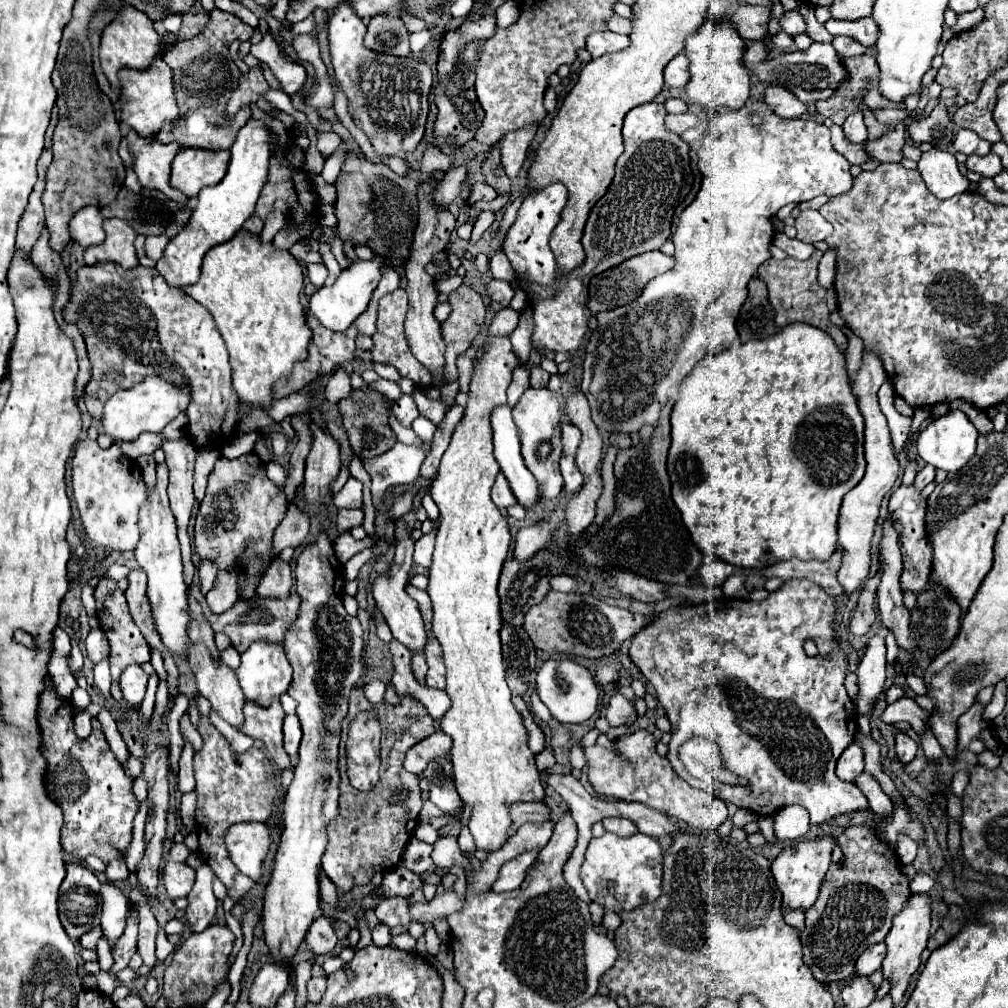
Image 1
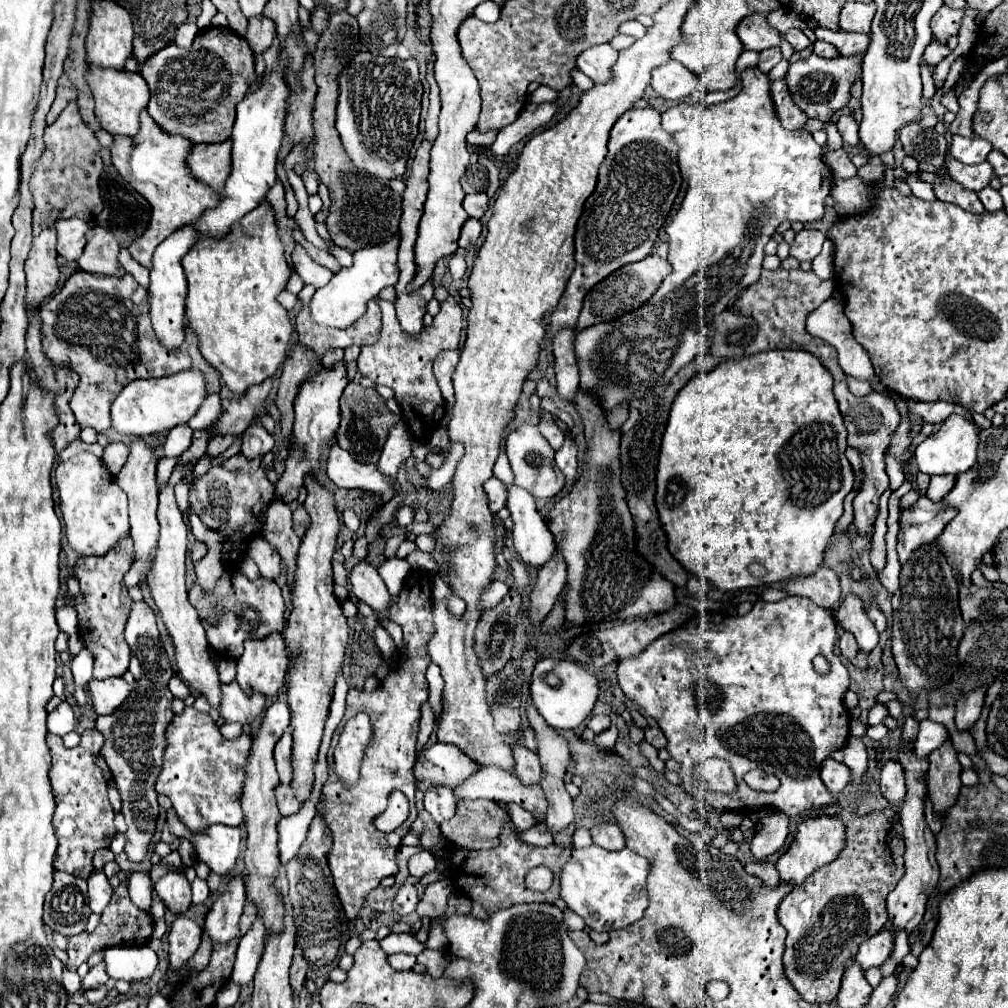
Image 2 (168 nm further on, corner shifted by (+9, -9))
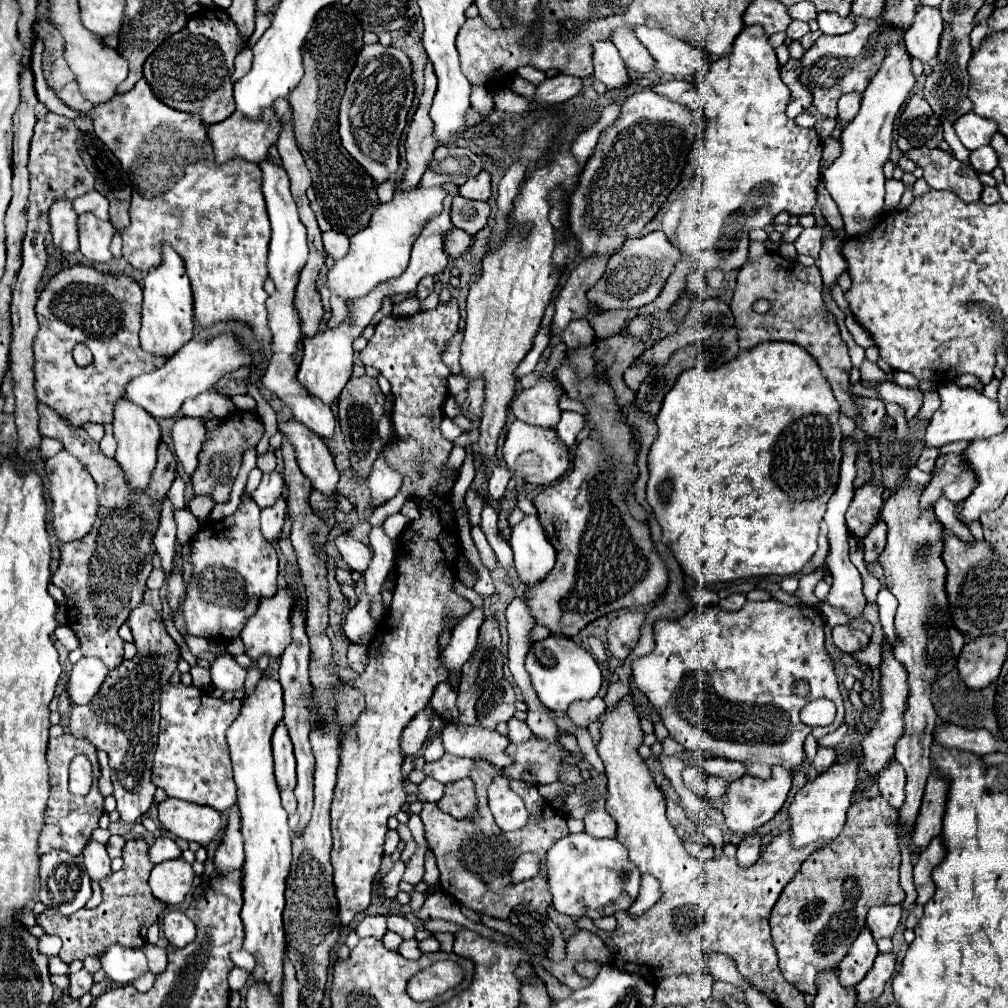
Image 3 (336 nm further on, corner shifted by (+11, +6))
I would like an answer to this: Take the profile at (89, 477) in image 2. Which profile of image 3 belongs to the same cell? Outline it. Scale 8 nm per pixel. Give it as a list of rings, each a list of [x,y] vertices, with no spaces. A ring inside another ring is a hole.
[[[61,450],[53,458],[45,462],[45,474],[49,480],[49,496],[51,496],[51,524],[59,542],[73,542],[83,538],[95,524],[97,518],[97,484],[83,468],[83,464],[71,456],[69,452]]]

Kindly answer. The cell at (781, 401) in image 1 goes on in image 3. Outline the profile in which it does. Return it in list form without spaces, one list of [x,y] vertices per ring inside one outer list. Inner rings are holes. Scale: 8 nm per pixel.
[[[763,342],[753,350],[741,352],[729,364],[717,370],[691,368],[685,370],[669,394],[665,394],[665,402],[657,414],[659,434],[649,450],[649,480],[647,480],[647,502],[655,512],[655,518],[663,530],[661,540],[669,546],[673,556],[677,558],[683,573],[692,578],[699,587],[709,584],[751,578],[751,576],[793,576],[801,572],[801,568],[813,558],[817,550],[819,524],[825,514],[825,506],[831,494],[837,488],[839,480],[839,464],[841,464],[841,428],[837,422],[839,404],[831,392],[829,382],[823,378],[815,360],[797,344],[789,342]]]

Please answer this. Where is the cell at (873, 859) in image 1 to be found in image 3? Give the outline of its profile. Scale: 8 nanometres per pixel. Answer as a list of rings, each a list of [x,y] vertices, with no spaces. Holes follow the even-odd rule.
[[[883,796],[861,798],[851,804],[847,812],[847,824],[843,832],[825,848],[813,852],[803,864],[795,878],[783,888],[777,904],[771,910],[771,936],[779,956],[779,970],[783,978],[803,994],[815,994],[815,978],[819,972],[837,968],[853,940],[865,926],[865,916],[871,906],[879,904],[901,904],[905,892],[899,886],[899,864],[901,854],[897,846],[897,812],[885,802]]]

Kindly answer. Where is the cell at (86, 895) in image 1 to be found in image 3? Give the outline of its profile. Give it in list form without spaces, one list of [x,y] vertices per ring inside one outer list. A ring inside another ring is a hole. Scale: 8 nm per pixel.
[[[51,850],[41,856],[39,884],[41,884],[39,900],[45,906],[55,908],[57,912],[61,912],[65,916],[81,910],[87,904],[87,900],[91,898],[91,880],[89,880],[89,874],[85,872],[85,864],[83,864],[81,856],[71,856],[69,852],[63,852],[63,850]]]

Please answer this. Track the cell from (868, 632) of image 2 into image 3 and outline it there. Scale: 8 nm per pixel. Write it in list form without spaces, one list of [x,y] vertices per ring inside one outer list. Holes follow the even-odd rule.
[[[849,436],[843,440],[841,444],[841,472],[839,472],[839,482],[837,482],[837,490],[833,492],[833,496],[829,498],[827,504],[827,512],[825,512],[825,522],[827,522],[827,538],[829,538],[829,554],[825,558],[825,564],[833,576],[833,584],[831,584],[831,592],[827,596],[827,604],[845,610],[845,614],[851,616],[851,622],[859,622],[863,620],[863,608],[867,606],[867,600],[863,596],[863,584],[861,584],[861,574],[859,570],[851,564],[849,560],[849,530],[845,524],[845,512],[853,500],[853,480],[855,480],[855,458],[857,458],[857,450],[859,450],[859,438],[857,436]]]

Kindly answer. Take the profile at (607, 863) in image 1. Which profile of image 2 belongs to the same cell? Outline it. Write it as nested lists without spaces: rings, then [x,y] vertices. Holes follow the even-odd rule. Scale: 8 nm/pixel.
[[[599,845],[585,849],[573,849],[571,859],[565,863],[561,873],[561,897],[571,911],[585,919],[585,925],[595,931],[623,929],[639,921],[647,907],[647,877],[649,863],[631,849],[607,851]]]

